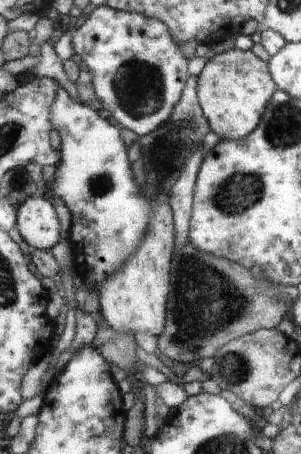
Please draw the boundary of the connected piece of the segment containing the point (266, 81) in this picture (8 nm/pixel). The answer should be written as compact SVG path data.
M231 47L222 53L209 55L198 75L198 91L200 106L213 133L217 133L221 139L243 139L260 125L278 88L269 72L267 62L255 57L251 50Z

